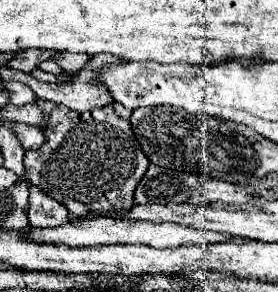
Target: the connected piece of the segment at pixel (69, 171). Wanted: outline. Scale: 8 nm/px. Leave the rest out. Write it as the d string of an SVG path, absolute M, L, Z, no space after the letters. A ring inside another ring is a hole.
M36 99L36 105L48 117L42 127L46 143L36 151L26 151L26 181L62 203L74 217L86 217L88 213L112 215L134 207L134 189L150 161L142 153L130 123L120 119L112 107L80 113L42 99Z

